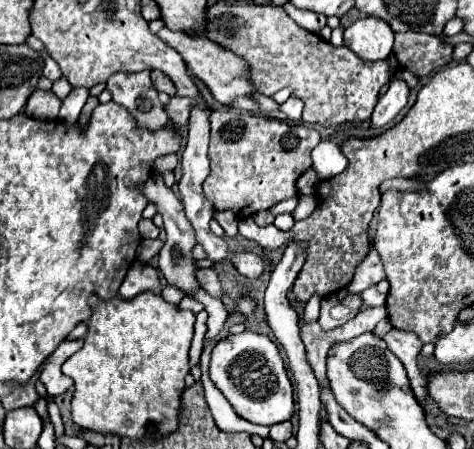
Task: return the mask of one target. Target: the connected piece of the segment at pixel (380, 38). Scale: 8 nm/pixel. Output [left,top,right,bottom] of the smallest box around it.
[344,16,392,60]

